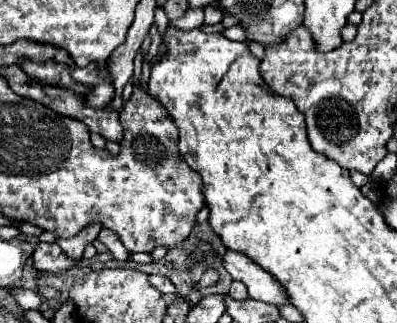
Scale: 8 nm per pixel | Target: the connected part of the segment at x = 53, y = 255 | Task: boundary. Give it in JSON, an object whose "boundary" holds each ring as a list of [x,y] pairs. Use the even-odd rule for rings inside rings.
{"boundary":[[[37,243],[33,251],[33,265],[37,271],[63,273],[75,265],[73,259],[67,259],[57,243]]]}

